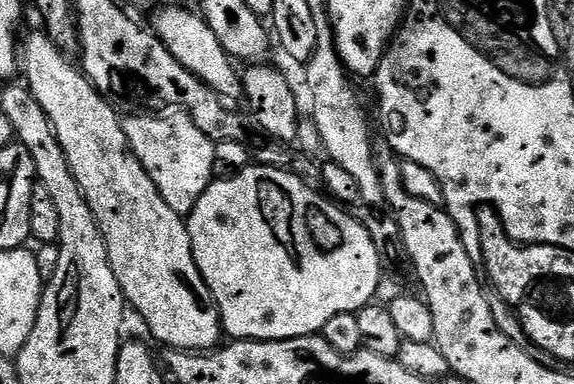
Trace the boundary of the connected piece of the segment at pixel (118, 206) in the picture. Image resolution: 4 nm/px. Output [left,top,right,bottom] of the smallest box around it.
[21,31,224,354]

